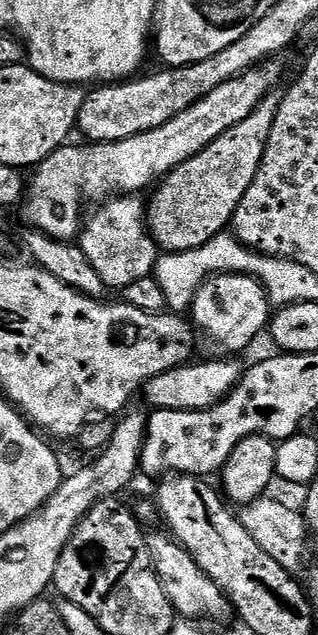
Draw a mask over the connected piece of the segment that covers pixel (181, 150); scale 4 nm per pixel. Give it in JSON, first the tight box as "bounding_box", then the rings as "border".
{"bounding_box":[22,61,279,240],"border":[[[268,61],[218,85],[214,93],[202,97],[202,101],[190,105],[190,109],[178,113],[158,129],[113,143],[59,147],[31,172],[32,179],[30,175],[22,203],[24,219],[29,223],[27,226],[51,239],[75,240],[82,230],[80,206],[84,199],[107,201],[125,193],[140,193],[143,187],[159,184],[176,167],[202,153],[215,139],[222,137],[222,133],[238,125],[238,121],[246,121],[279,79],[279,65],[276,61]]]}

